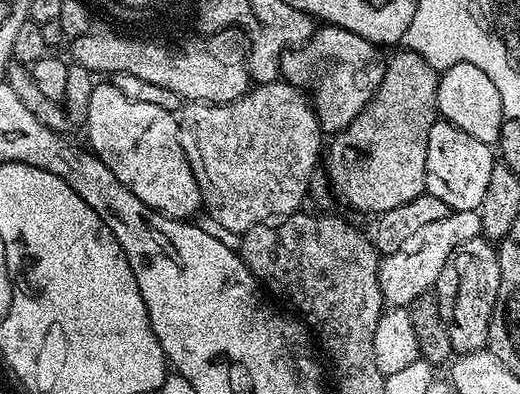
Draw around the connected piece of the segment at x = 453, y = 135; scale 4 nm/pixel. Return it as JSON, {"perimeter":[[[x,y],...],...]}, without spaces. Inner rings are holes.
{"perimeter":[[[436,121],[426,140],[425,191],[438,196],[438,200],[442,200],[442,204],[446,204],[449,211],[479,210],[482,196],[486,196],[486,187],[490,184],[490,172],[494,165],[492,154],[494,158],[491,145],[470,136],[470,133],[464,132],[454,123]]]}

